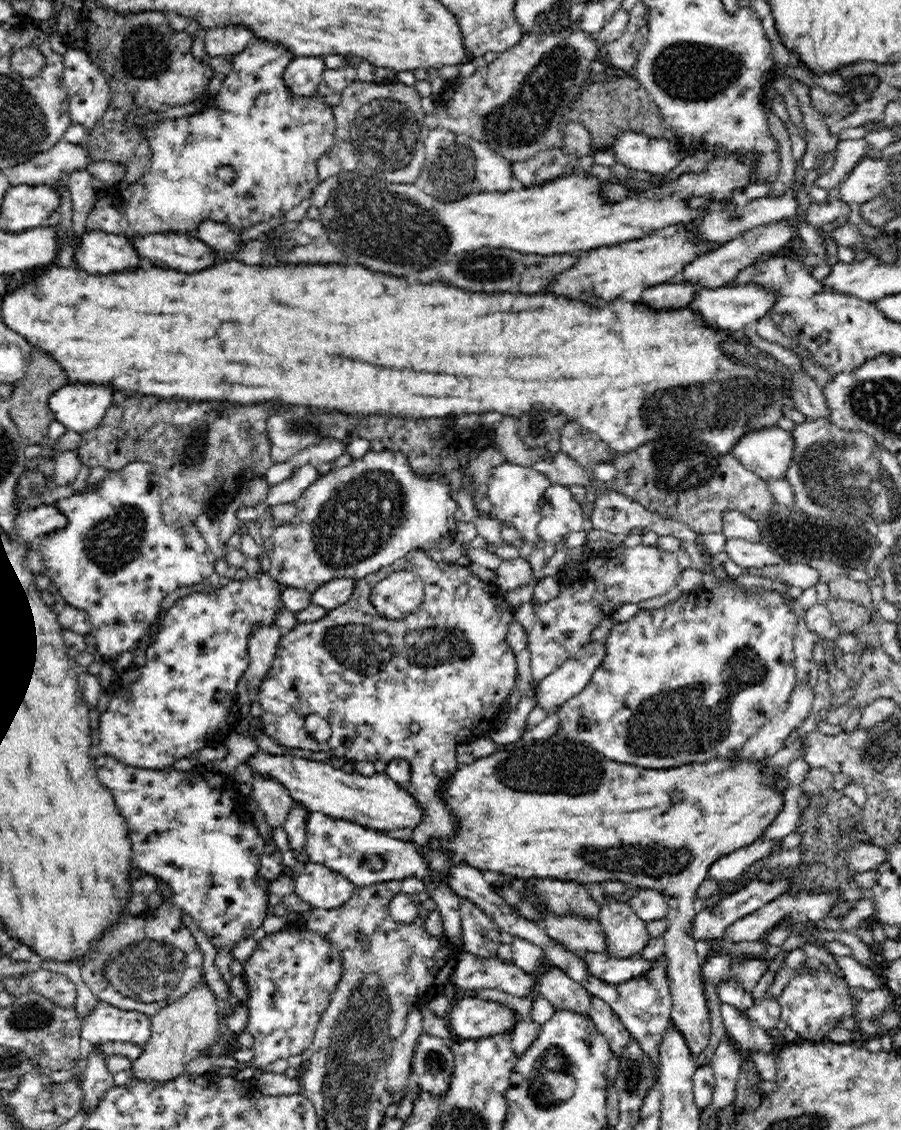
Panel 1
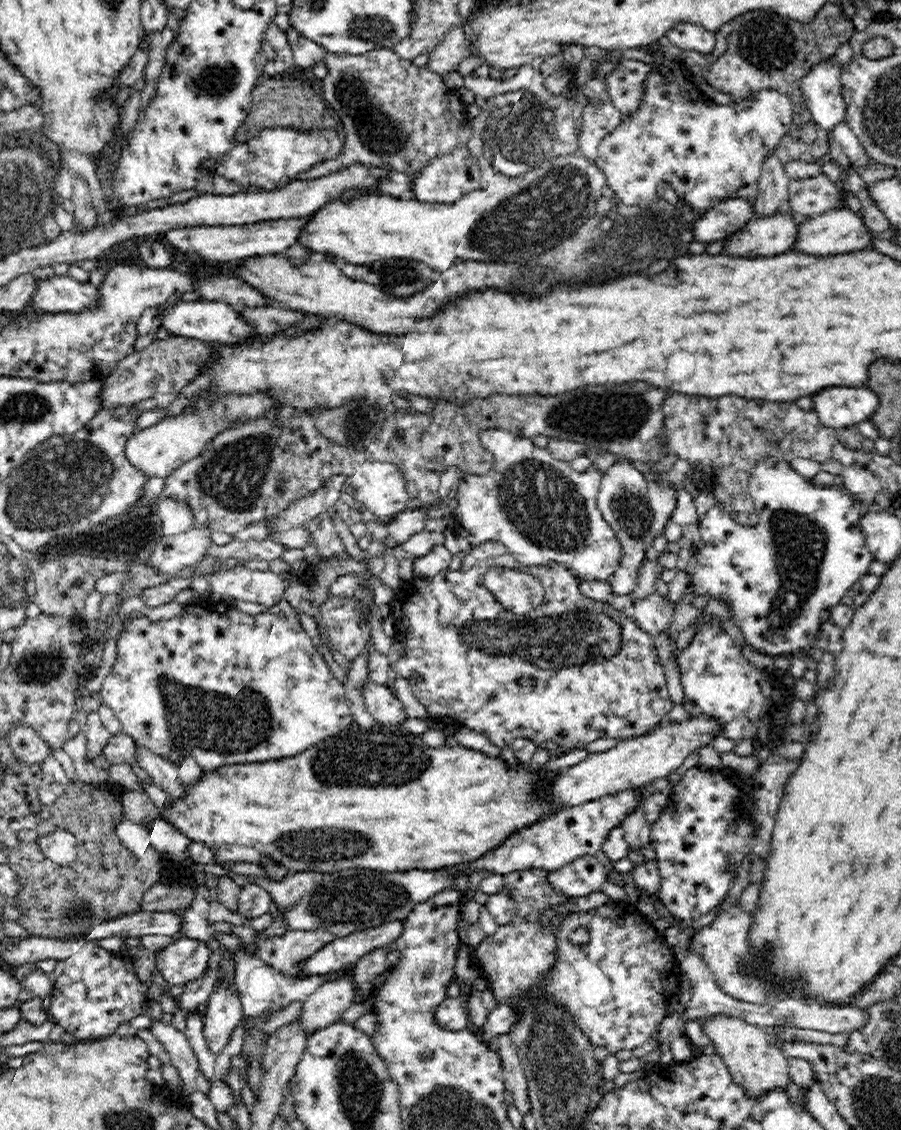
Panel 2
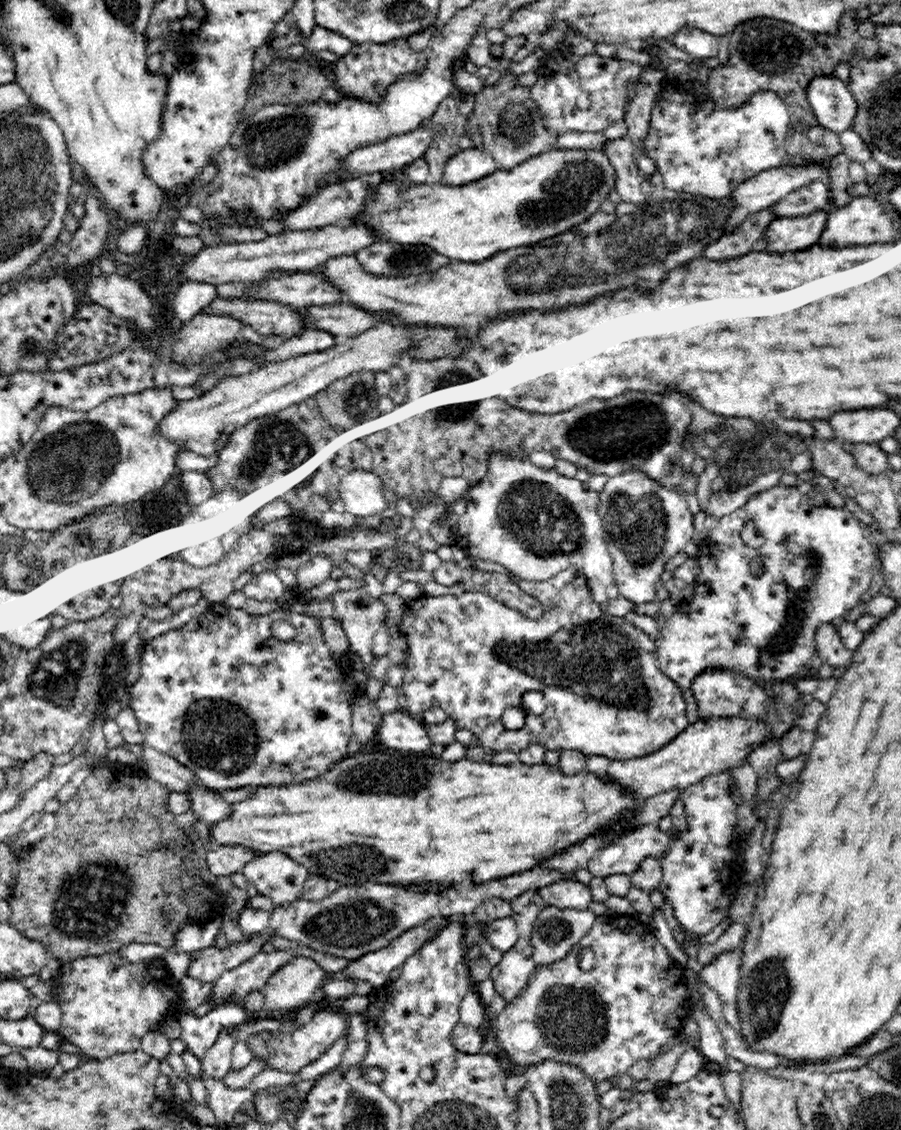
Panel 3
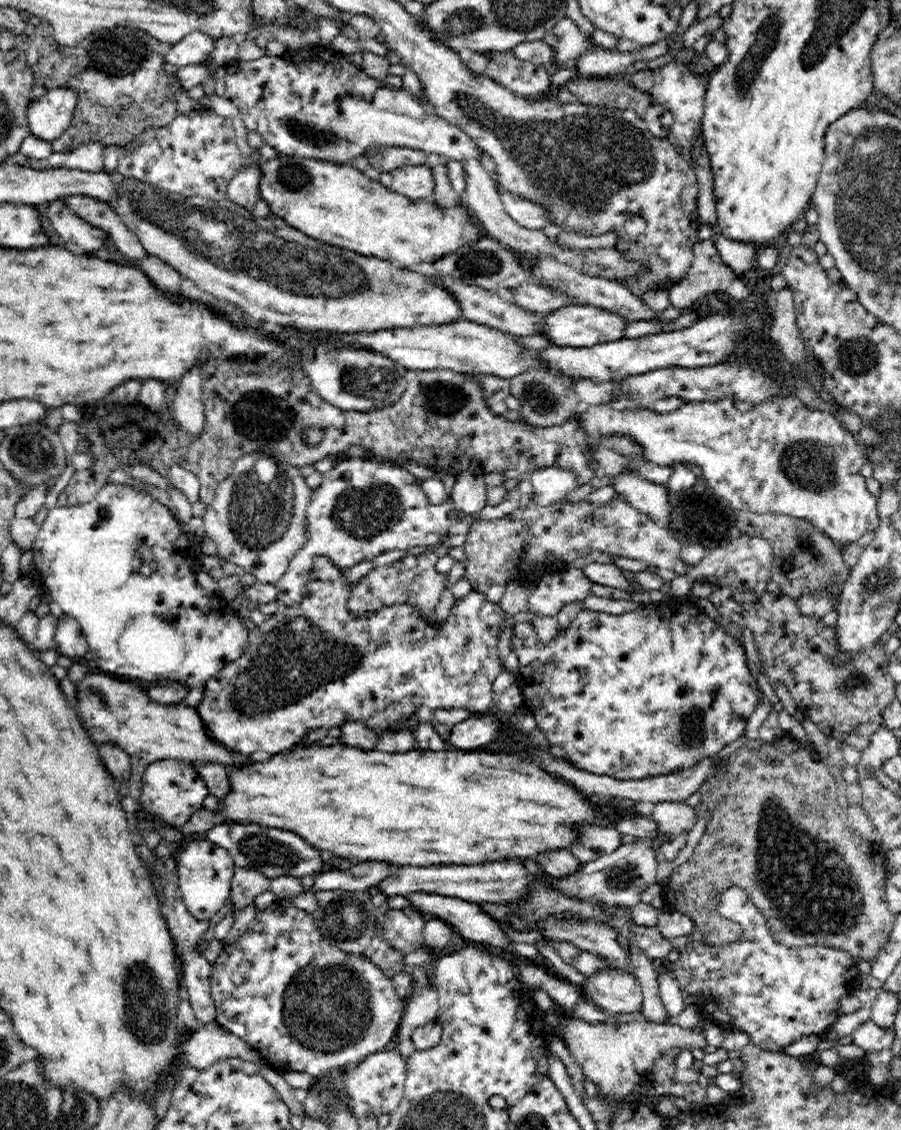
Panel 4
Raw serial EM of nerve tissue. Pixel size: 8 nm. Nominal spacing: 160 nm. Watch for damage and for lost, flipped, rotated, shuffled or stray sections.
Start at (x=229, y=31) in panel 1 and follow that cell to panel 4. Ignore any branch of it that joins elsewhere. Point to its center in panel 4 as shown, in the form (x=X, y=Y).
(x=191, y=51)

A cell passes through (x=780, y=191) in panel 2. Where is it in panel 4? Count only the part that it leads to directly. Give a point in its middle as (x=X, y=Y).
(x=166, y=279)

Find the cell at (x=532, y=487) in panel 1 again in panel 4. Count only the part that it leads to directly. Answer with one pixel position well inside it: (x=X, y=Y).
(x=548, y=486)

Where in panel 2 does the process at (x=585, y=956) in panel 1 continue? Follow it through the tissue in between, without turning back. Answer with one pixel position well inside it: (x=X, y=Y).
(x=344, y=951)

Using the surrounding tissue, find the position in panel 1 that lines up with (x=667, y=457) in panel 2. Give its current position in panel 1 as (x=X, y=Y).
(x=237, y=465)

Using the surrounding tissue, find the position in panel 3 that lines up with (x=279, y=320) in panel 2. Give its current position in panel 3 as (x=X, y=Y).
(x=281, y=307)

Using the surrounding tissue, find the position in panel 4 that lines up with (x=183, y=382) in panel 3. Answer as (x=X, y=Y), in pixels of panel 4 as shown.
(x=714, y=390)

